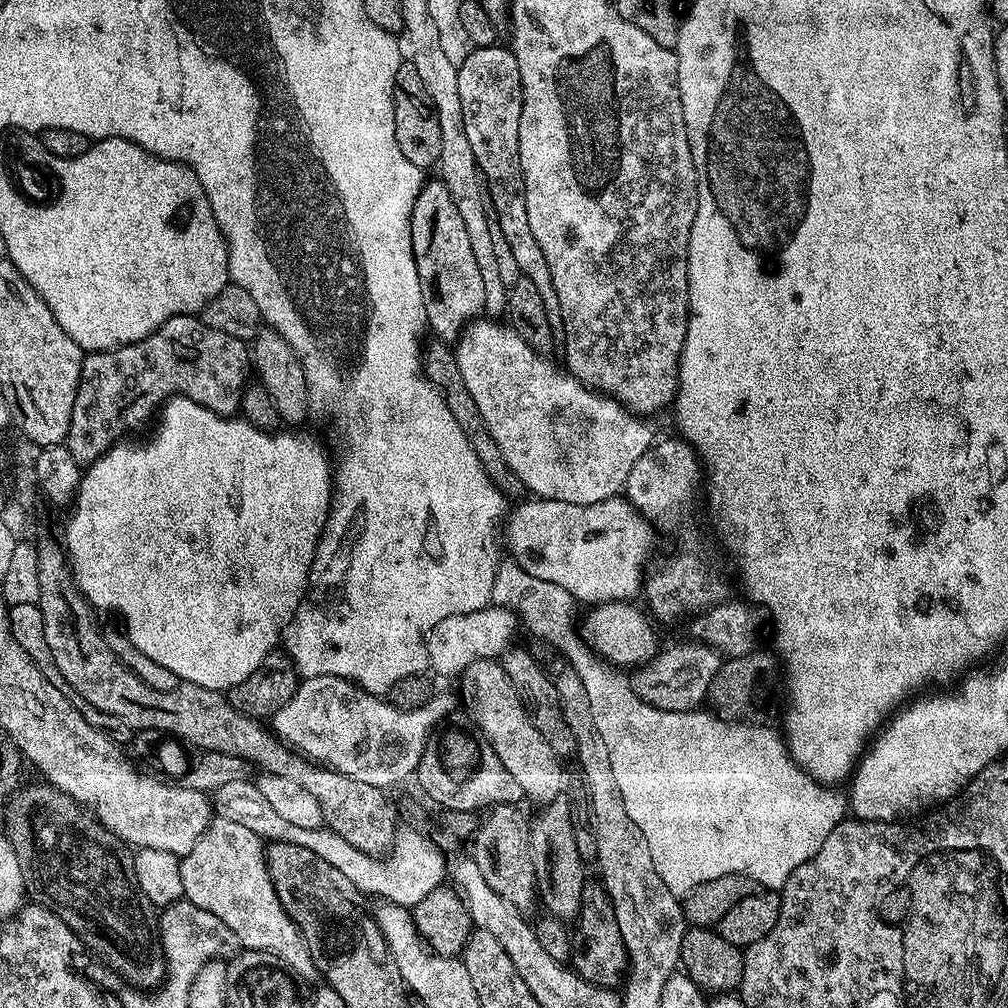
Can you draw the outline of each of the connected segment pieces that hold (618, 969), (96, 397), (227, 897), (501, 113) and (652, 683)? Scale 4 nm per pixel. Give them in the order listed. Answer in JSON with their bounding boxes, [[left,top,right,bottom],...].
[[570,883,628,989],[66,315,250,464],[180,816,317,981],[457,42,526,238],[631,643,722,712]]

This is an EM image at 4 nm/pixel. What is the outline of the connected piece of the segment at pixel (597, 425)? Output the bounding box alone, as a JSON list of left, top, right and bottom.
[454,318,654,506]

